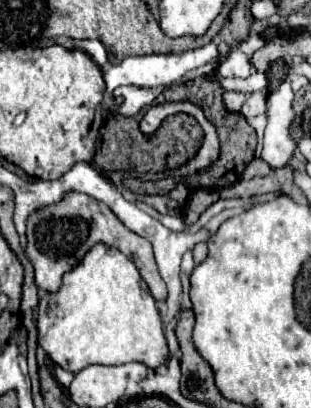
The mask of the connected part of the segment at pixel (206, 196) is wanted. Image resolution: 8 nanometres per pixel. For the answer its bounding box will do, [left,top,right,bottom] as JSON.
[185,188,219,226]

